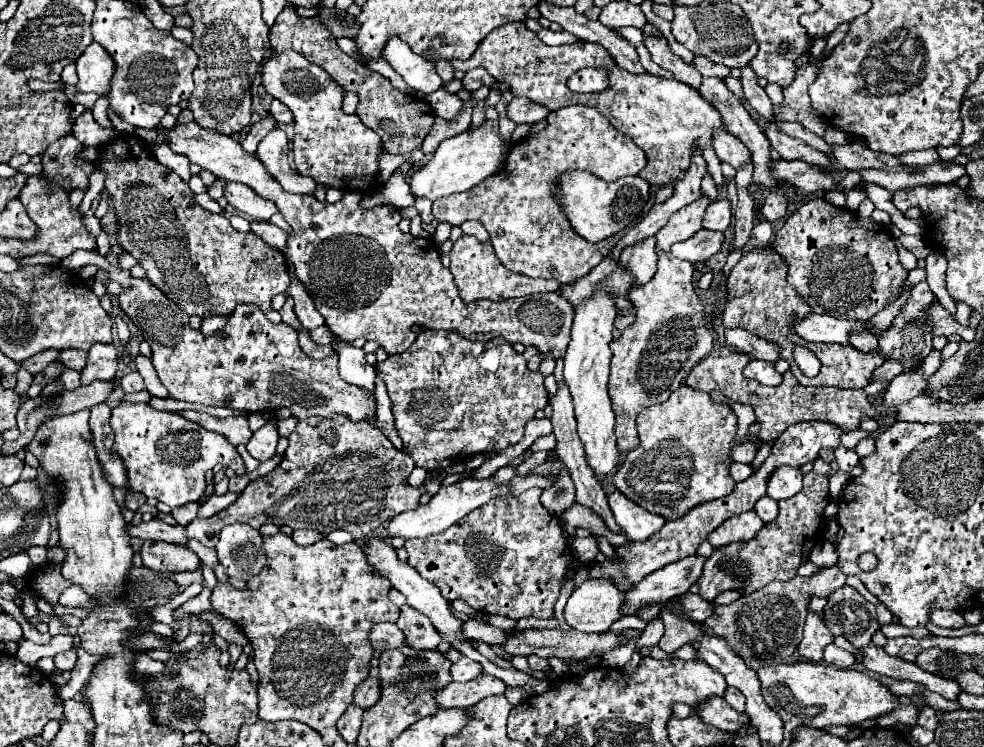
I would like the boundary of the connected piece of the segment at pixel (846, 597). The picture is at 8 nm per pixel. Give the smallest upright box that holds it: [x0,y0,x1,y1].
[823,586,879,648]

